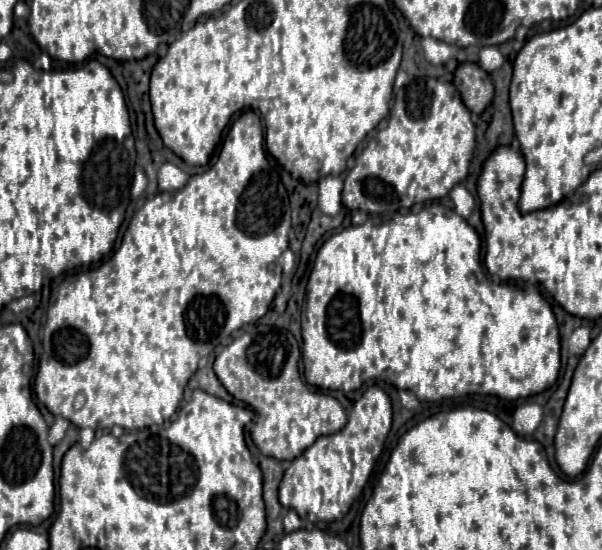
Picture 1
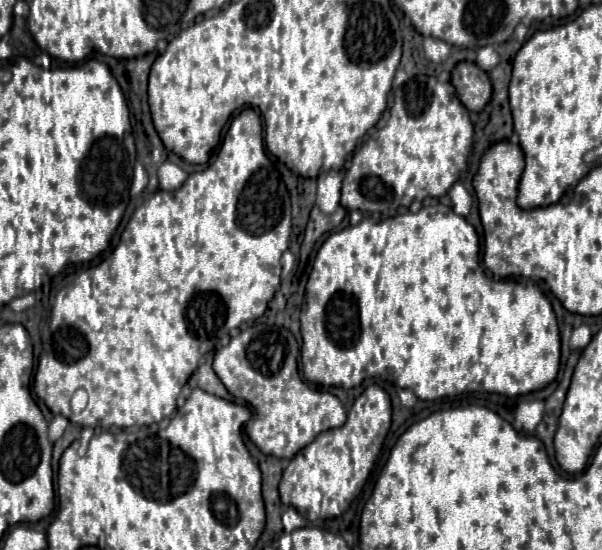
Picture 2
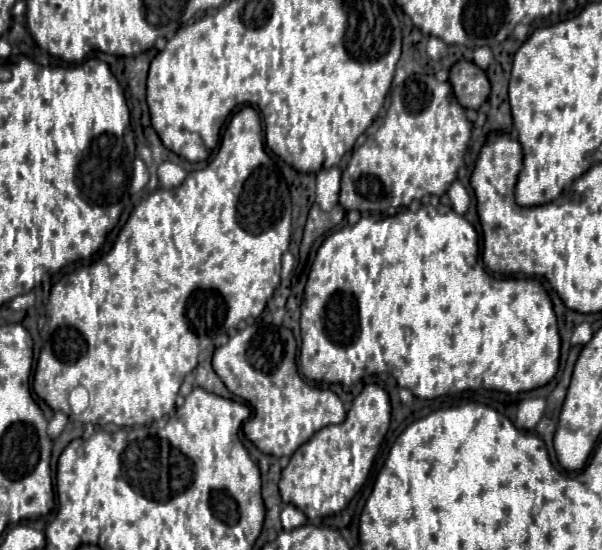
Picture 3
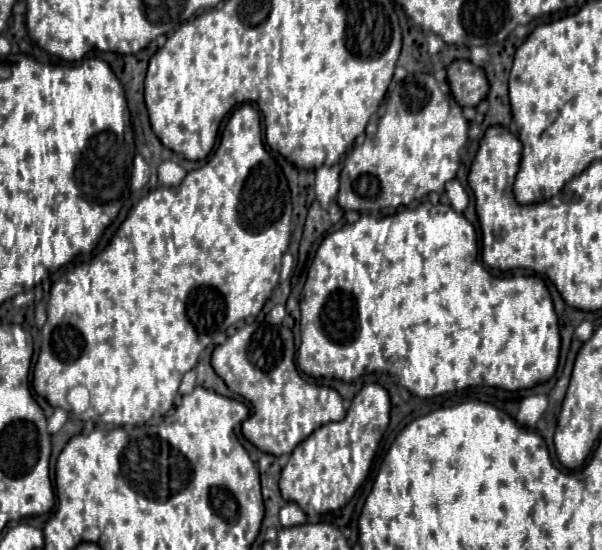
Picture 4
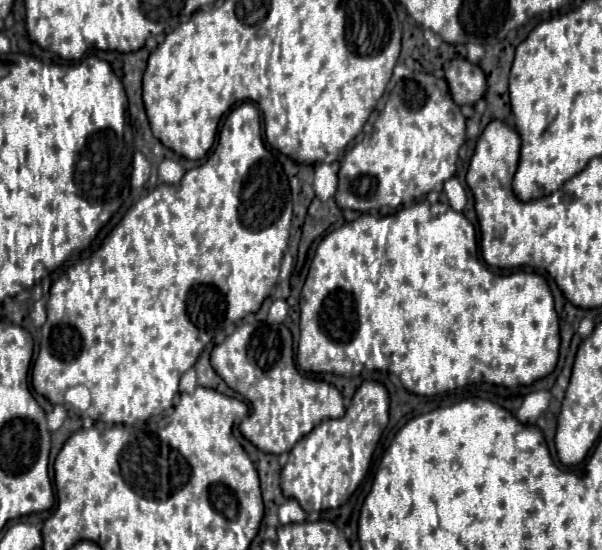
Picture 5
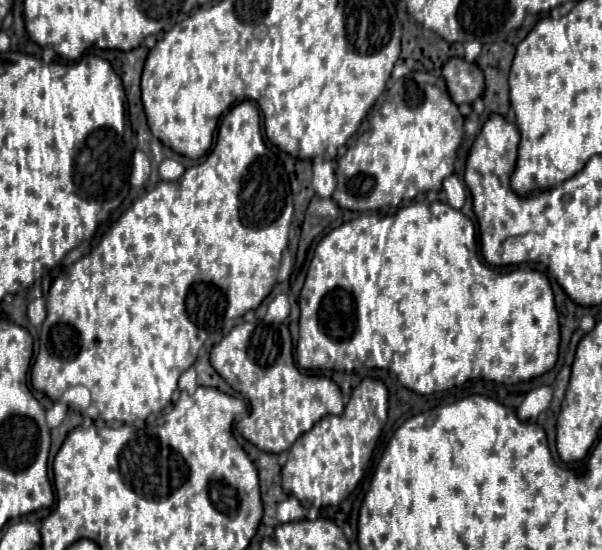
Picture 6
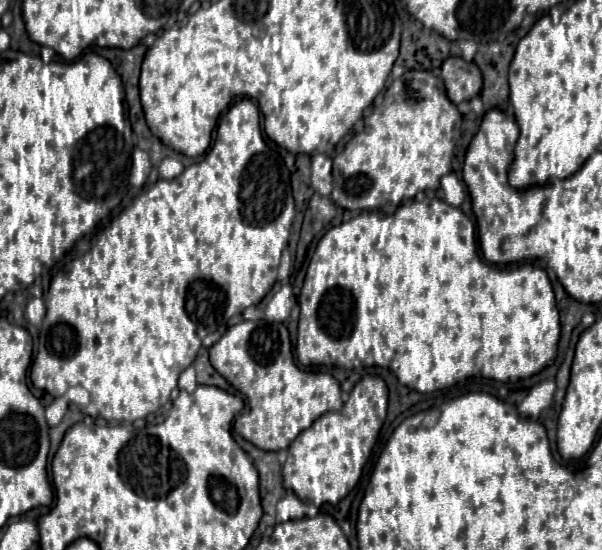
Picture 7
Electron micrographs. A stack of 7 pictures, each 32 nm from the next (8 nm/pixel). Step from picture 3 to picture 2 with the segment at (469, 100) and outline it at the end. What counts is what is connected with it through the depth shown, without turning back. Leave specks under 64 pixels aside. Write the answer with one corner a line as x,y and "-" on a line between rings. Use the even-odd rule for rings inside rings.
458,62
452,70
450,82
456,88
460,102
472,112
480,112
492,96
492,84
488,74
474,62

